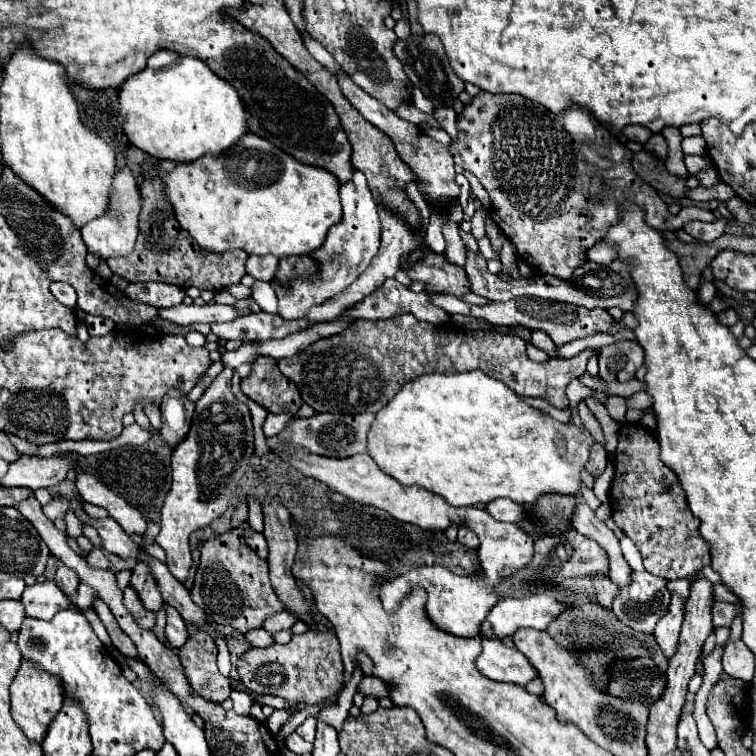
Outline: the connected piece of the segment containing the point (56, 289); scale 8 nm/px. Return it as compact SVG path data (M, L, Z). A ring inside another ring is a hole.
M54 283L54 285L50 287L50 291L52 291L52 295L54 295L62 305L66 305L66 307L70 307L70 309L76 307L76 291L74 291L72 285L68 285L68 283Z

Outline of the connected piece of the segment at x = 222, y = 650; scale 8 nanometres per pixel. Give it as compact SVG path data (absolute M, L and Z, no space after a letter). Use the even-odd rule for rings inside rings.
M216 636L214 640L218 649L217 654L218 669L223 676L229 678L229 673L231 671L232 664L230 661L230 653L227 647L227 642L221 636Z

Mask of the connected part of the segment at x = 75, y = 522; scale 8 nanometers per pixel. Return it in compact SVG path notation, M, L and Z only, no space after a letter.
M68 511L65 515L66 533L69 537L77 538L82 535L84 524L76 517L73 511Z

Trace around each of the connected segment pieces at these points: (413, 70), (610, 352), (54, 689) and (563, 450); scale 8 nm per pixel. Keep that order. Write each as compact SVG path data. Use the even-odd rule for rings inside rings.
M410 35L410 39L398 41L396 43L396 57L402 61L404 71L406 71L408 79L412 81L412 85L422 89L422 93L432 101L434 109L452 107L454 101L464 91L464 81L460 81L460 77L456 77L456 73L452 71L450 61L444 53L444 47L436 35L422 35L422 37Z
M620 339L598 349L598 363L604 381L630 381L644 363L644 351L636 341Z
M22 659L22 665L20 665L20 669L10 685L10 695L12 695L14 721L20 725L20 729L24 729L24 733L32 741L40 743L44 739L44 733L46 733L52 717L60 711L62 701L64 701L64 689L62 689L60 677L56 677L52 673L44 673L42 669L32 665L32 661Z
M480 369L466 371L466 373L452 373L452 375L430 373L430 375L424 375L424 377L416 377L416 381L408 381L408 385L404 385L400 389L400 393L384 409L380 409L376 413L376 421L372 423L372 429L368 433L370 457L378 463L378 467L384 473L394 477L402 485L418 485L422 489L428 489L428 491L436 493L436 495L442 495L452 507L472 507L472 505L478 505L478 503L486 505L486 503L494 501L494 499L498 499L498 497L508 497L508 499L512 499L516 503L530 503L530 505L534 505L542 495L550 495L550 493L580 497L580 493L582 493L582 489L580 489L582 469L586 467L586 463L590 459L590 447L592 445L594 445L594 437L590 435L590 431L586 431L584 427L578 427L574 423L556 421L546 411L528 405L506 383L502 383L500 379L484 375Z

